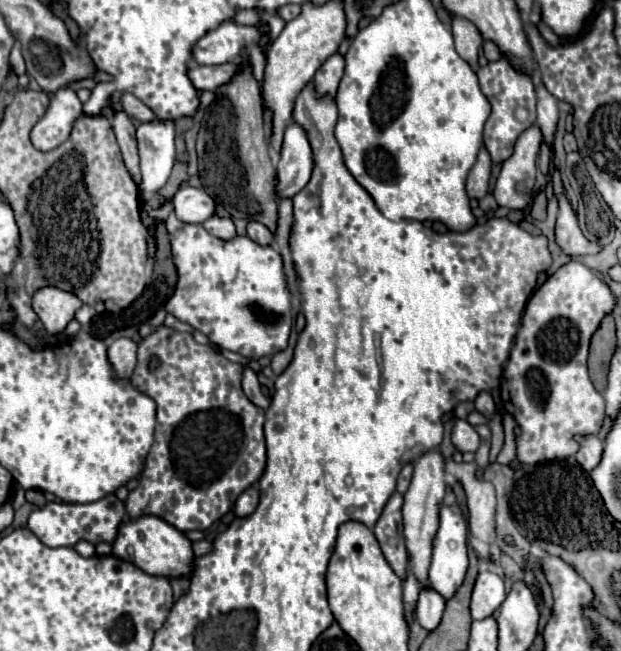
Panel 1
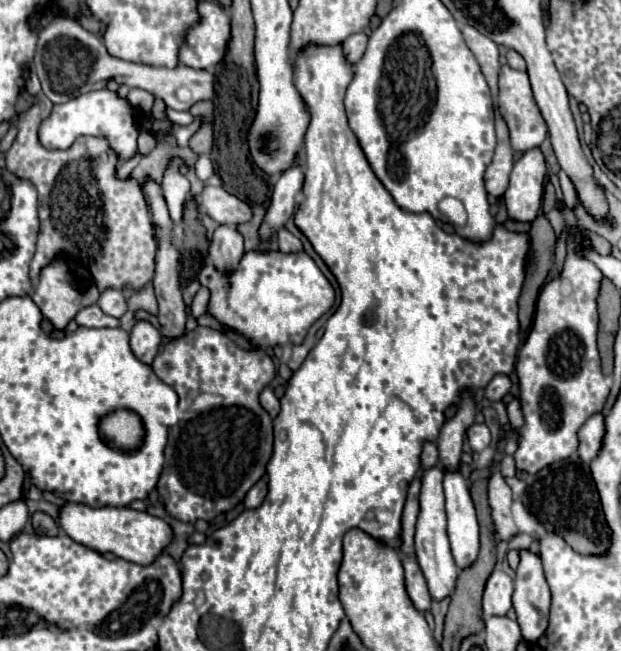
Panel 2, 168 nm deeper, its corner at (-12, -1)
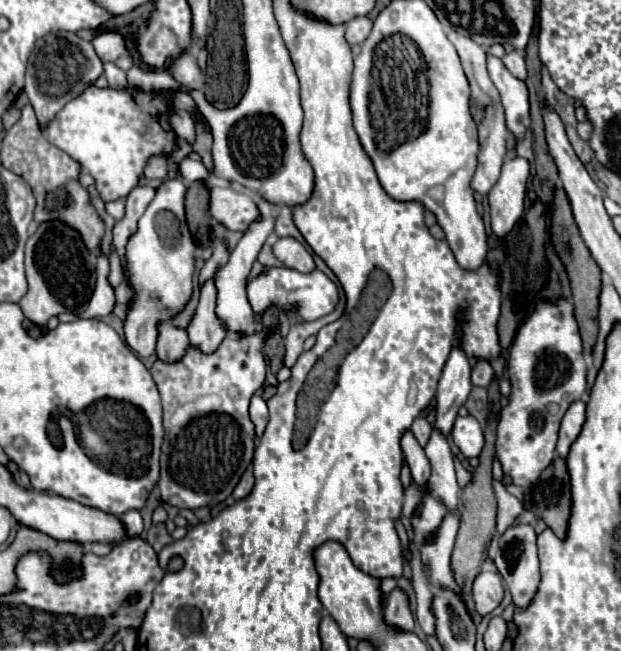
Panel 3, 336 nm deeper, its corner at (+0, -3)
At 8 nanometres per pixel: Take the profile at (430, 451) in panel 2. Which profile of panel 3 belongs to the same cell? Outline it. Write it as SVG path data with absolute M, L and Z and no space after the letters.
M418 416L414 422L412 422L412 432L414 436L418 438L418 442L424 446L428 442L428 436L432 432L432 424L424 418L424 416Z

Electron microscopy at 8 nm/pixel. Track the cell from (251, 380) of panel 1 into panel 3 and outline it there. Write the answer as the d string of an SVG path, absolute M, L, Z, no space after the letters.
M252 396L250 400L250 420L254 424L254 432L256 432L256 438L260 438L266 430L266 424L268 424L268 408L266 408L266 402L262 396Z

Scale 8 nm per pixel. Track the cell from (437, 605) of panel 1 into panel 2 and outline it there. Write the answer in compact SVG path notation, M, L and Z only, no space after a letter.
M430 468L422 474L422 492L420 492L420 514L416 524L416 556L426 578L430 596L434 600L444 600L456 588L458 570L452 562L452 554L448 550L448 536L446 536L446 514L444 514L444 492L442 492L442 478L444 472L440 468Z

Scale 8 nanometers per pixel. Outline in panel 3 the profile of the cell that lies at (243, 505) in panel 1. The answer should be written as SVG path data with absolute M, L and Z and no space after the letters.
M246 470L246 472L244 472L244 476L240 478L238 486L234 488L232 496L234 496L236 500L240 500L240 498L244 498L244 496L248 496L248 494L250 494L252 486L254 486L254 476L252 476L252 470Z

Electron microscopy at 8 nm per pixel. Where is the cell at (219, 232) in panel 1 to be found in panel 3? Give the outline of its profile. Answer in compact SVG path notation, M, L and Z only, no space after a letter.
M208 280L202 286L196 316L192 318L192 322L188 326L190 344L204 354L212 354L226 336L224 324L218 320L214 310L216 310L216 288L214 288L212 280Z

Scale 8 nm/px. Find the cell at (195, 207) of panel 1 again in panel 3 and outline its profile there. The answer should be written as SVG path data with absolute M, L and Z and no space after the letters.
M212 188L210 190L210 216L230 230L246 232L250 224L260 220L260 210L256 202L232 188Z

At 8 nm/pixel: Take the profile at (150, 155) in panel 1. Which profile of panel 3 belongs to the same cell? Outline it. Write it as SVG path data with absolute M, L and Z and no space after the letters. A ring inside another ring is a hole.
M182 180L164 182L158 190L142 218L138 220L136 232L126 242L126 276L134 290L134 296L128 304L126 320L124 320L124 336L126 344L140 356L148 358L156 354L156 338L158 326L162 322L170 322L174 314L178 314L192 292L192 274L196 264L196 244L186 228L184 216L184 200L186 184ZM176 218L180 224L176 224ZM182 232L182 242L180 242ZM168 246L168 248L166 248Z

